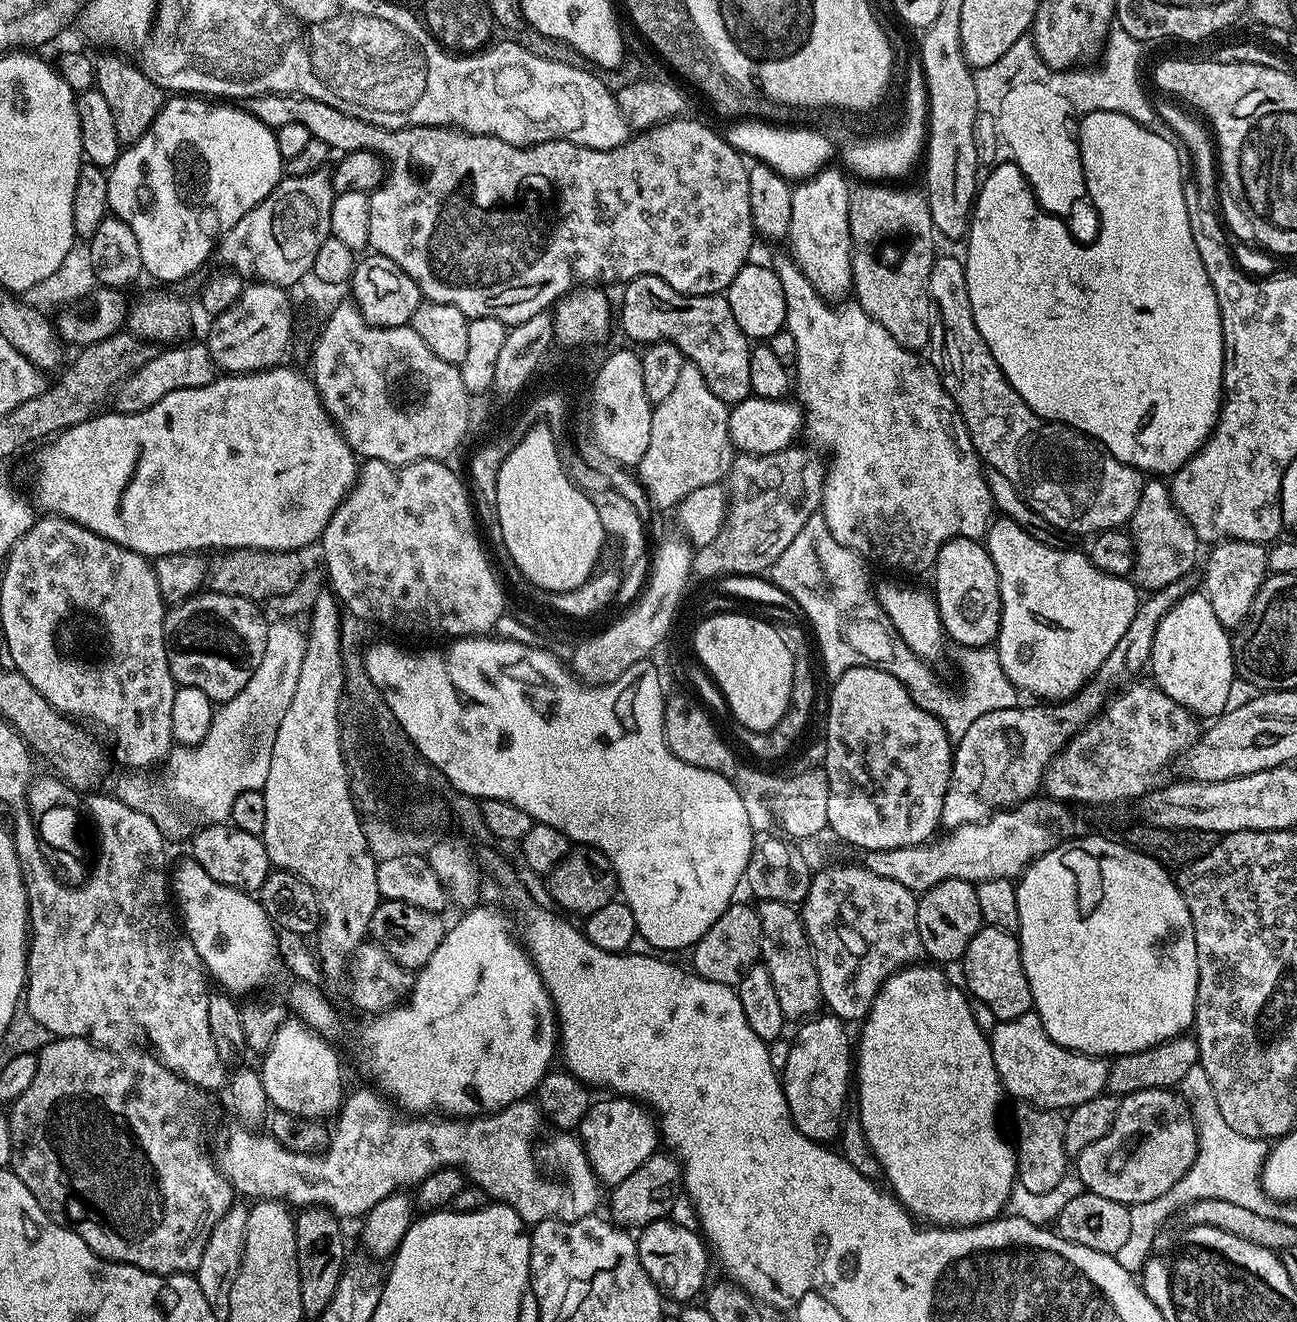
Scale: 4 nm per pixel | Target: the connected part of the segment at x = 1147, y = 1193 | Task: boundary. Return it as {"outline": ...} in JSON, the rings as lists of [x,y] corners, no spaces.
{"outline":[[[1167,1087],[1139,1088],[1127,1093],[1119,1101],[1111,1126],[1075,1157],[1075,1175],[1080,1177],[1087,1191],[1102,1194],[1104,1198],[1114,1198],[1114,1202],[1131,1206],[1157,1198],[1188,1172],[1197,1156],[1196,1126],[1184,1096],[1176,1092],[1175,1096],[1172,1092],[1175,1091]]]}

